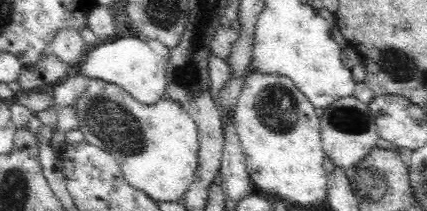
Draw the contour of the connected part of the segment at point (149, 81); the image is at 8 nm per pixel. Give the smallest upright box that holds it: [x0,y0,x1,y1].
[76,37,168,107]

